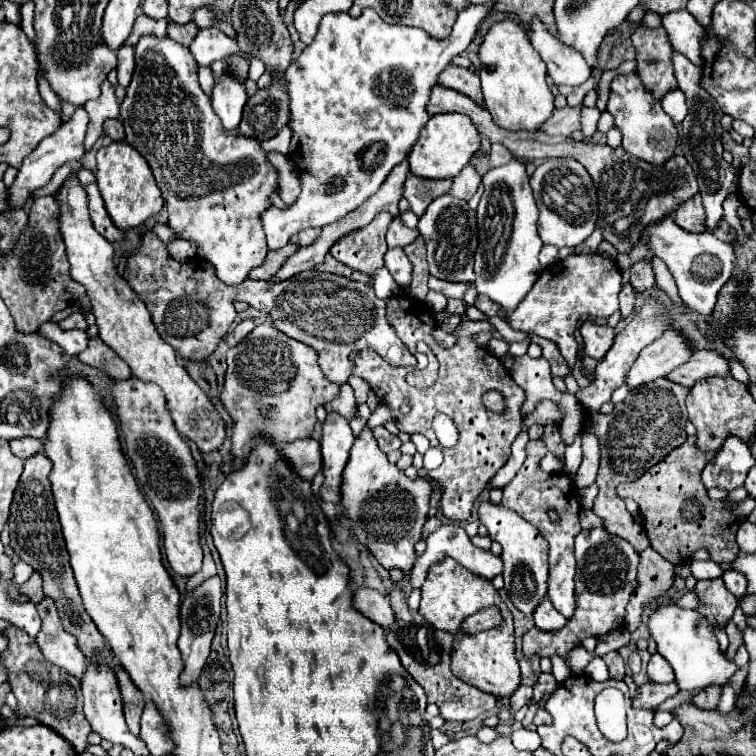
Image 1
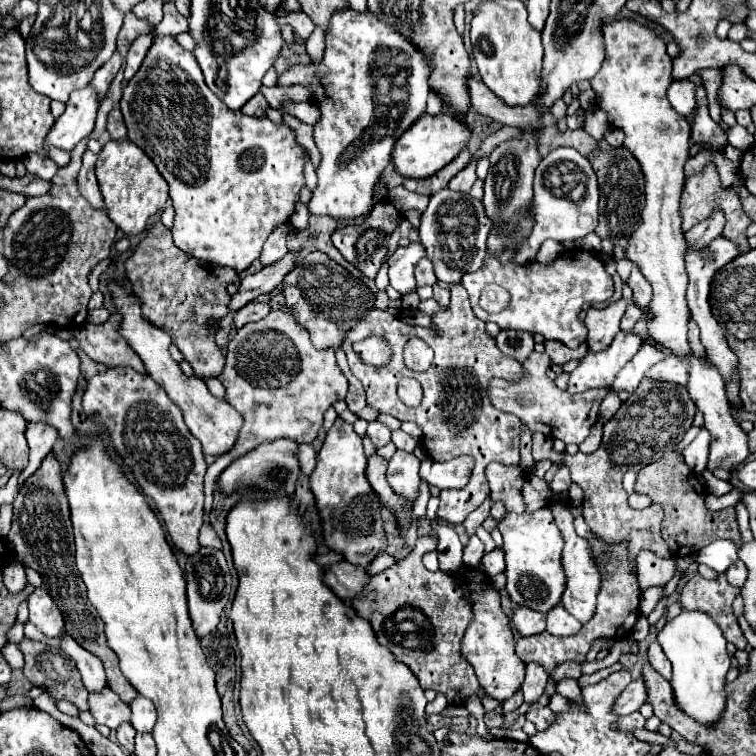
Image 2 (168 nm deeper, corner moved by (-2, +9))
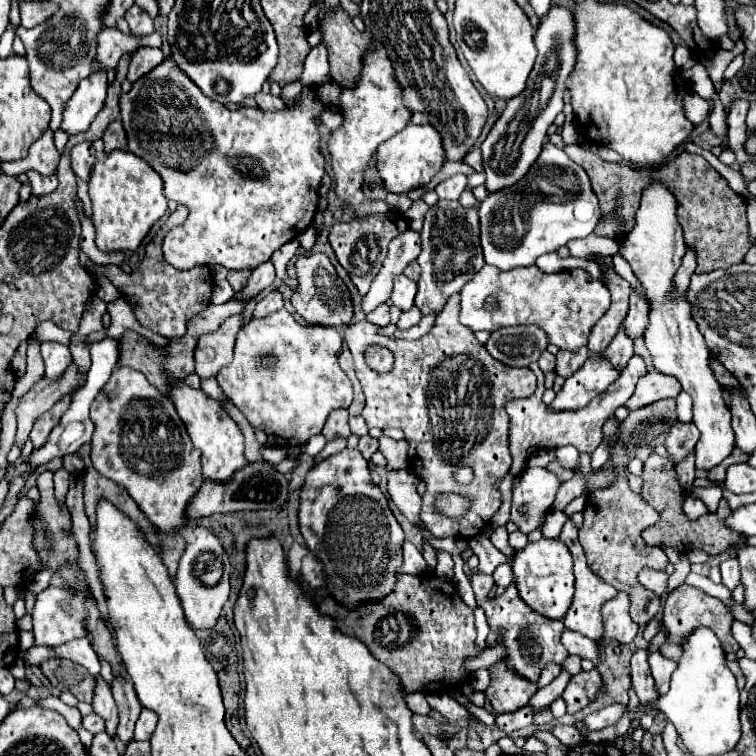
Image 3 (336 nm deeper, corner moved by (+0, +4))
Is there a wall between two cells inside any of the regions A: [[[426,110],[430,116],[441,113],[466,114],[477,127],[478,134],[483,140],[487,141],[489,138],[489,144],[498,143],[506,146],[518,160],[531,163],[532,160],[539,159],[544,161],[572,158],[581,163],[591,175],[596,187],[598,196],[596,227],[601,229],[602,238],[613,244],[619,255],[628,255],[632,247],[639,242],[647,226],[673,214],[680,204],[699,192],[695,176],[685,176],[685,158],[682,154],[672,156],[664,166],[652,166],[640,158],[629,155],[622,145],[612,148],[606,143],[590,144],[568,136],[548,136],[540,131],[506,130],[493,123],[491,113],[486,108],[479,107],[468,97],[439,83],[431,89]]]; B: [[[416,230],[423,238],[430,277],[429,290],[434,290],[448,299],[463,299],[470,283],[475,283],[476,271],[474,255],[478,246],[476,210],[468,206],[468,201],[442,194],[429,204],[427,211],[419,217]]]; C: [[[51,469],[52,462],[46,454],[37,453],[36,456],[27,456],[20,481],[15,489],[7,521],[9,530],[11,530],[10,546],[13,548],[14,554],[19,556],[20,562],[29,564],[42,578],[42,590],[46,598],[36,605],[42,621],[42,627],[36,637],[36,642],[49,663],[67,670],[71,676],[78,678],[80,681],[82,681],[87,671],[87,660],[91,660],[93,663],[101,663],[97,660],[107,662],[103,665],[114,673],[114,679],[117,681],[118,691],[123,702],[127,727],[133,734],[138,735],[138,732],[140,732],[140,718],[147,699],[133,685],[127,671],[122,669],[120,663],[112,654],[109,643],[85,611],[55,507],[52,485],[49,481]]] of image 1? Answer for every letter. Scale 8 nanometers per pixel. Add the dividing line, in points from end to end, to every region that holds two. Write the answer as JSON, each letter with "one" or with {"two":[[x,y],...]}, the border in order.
{"A":"one","B":{"two":[[430,276],[432,275],[441,280],[469,283]]},"C":{"two":[[46,597],[56,609],[61,627],[73,638],[77,648],[87,659]]}}

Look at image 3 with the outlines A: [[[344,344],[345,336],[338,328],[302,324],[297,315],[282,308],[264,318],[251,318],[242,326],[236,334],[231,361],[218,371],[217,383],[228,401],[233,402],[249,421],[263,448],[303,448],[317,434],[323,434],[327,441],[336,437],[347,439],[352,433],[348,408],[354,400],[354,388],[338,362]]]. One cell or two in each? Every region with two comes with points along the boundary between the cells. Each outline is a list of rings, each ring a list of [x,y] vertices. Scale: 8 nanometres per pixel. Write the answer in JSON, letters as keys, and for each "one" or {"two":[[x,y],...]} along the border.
{"A":{"two":[[347,409],[344,407],[335,409],[322,426],[322,433]]}}

